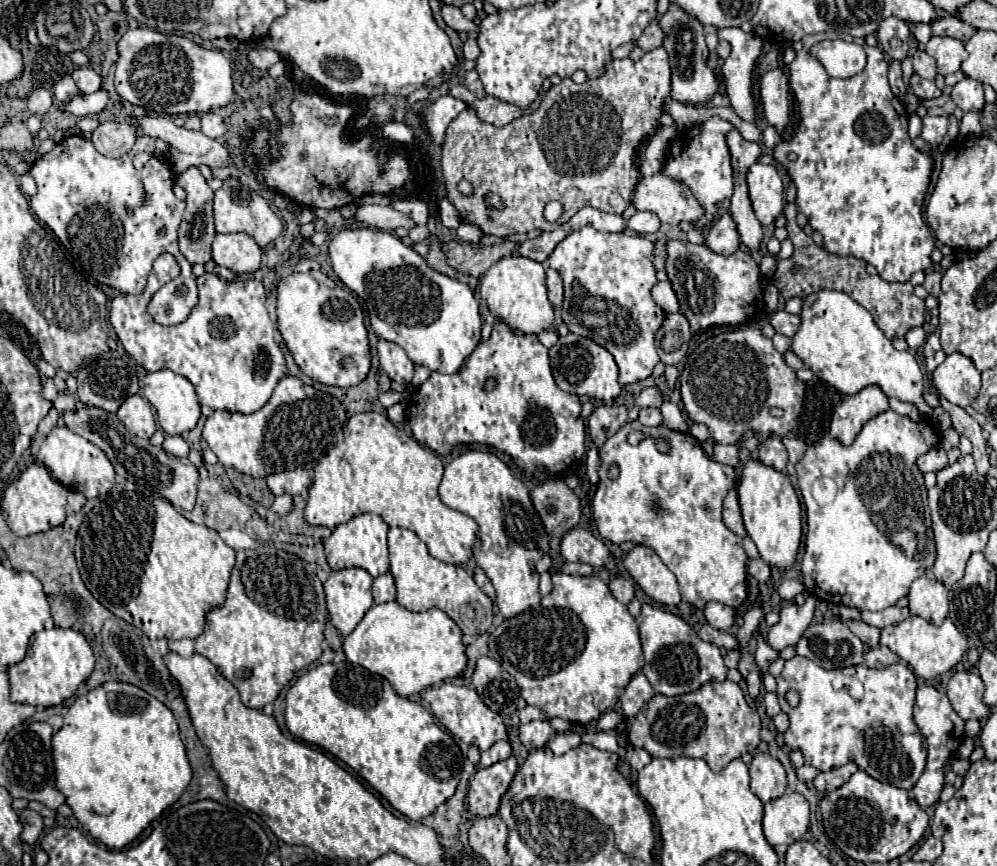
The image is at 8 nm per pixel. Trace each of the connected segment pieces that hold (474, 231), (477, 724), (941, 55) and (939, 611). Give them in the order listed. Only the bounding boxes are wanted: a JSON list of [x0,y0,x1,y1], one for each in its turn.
[[456,222,484,242],[420,682,508,750],[926,38,968,76],[908,576,948,626]]

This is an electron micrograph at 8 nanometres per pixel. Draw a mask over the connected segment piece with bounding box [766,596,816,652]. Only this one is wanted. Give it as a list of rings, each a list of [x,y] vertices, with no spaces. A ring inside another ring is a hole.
[[[808,596],[802,606],[794,602],[782,602],[780,620],[770,628],[766,642],[778,652],[786,646],[794,646],[804,634],[804,630],[810,626],[814,618],[814,610],[816,610],[814,596]]]

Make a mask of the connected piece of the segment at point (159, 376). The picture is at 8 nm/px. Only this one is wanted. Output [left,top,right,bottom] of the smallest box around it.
[142,370,200,436]

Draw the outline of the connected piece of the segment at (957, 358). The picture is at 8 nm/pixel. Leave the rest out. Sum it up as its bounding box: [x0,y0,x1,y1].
[934,354,980,408]

